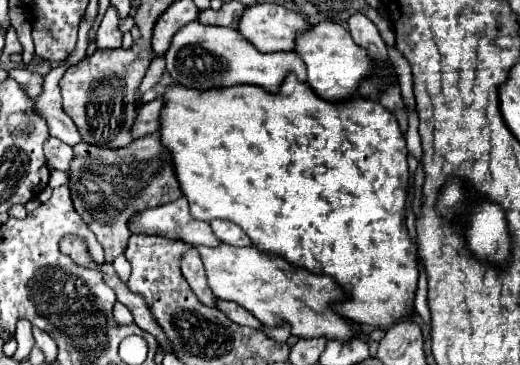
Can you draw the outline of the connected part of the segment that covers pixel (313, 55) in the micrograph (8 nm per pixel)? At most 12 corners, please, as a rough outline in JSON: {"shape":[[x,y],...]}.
{"shape":[[318,22],[296,34],[308,84],[324,100],[356,94],[372,62],[348,30]]}

